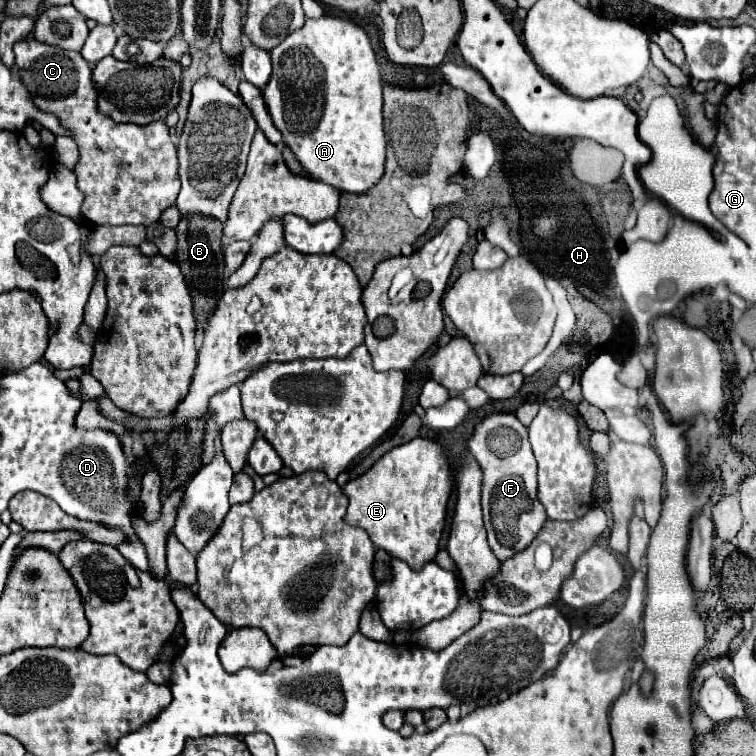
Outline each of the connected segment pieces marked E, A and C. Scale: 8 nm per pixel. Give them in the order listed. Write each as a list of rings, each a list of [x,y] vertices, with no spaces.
[[[416,437],[410,443],[394,447],[364,475],[348,481],[344,493],[350,499],[344,521],[364,529],[376,548],[384,549],[390,557],[406,561],[412,569],[420,569],[436,557],[446,505],[452,493],[448,457],[436,441]]]
[[[324,15],[320,19],[306,19],[304,27],[294,31],[292,35],[288,35],[278,47],[274,47],[270,51],[272,57],[272,75],[268,85],[264,87],[264,101],[266,107],[270,111],[270,117],[276,125],[276,129],[282,133],[282,141],[290,147],[290,151],[294,153],[294,157],[298,159],[298,163],[302,165],[302,169],[316,181],[328,183],[334,189],[342,191],[342,193],[366,193],[368,189],[372,189],[384,175],[384,161],[386,161],[386,135],[384,135],[384,123],[382,123],[382,73],[380,73],[380,65],[376,61],[374,49],[370,45],[368,35],[364,33],[364,29],[360,29],[358,25],[354,25],[348,19],[340,19],[340,17],[330,17]]]
[[[30,35],[14,45],[14,55],[16,55],[16,67],[20,73],[20,79],[26,85],[34,105],[40,107],[40,111],[56,115],[60,125],[64,125],[70,131],[70,137],[74,137],[80,149],[80,159],[74,169],[78,175],[78,189],[86,195],[84,205],[82,205],[82,215],[94,225],[148,227],[156,223],[160,215],[176,203],[176,197],[180,191],[176,145],[170,139],[166,123],[154,121],[152,125],[142,127],[142,125],[132,125],[132,123],[116,123],[110,117],[104,117],[98,111],[98,93],[92,81],[92,69],[88,61],[84,61],[80,51],[56,49],[52,45],[36,41]]]

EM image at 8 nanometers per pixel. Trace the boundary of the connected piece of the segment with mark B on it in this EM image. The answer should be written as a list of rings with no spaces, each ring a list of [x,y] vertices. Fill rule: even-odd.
[[[182,217],[176,227],[178,237],[178,249],[174,261],[184,273],[184,279],[190,287],[192,305],[194,305],[194,319],[198,329],[204,327],[204,321],[212,317],[212,309],[220,303],[220,297],[224,293],[224,281],[226,281],[226,265],[224,265],[224,253],[222,253],[222,223],[210,217]]]

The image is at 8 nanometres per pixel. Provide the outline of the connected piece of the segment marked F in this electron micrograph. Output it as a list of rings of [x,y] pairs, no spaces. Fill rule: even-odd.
[[[492,413],[492,415],[484,417],[474,427],[474,433],[468,441],[468,449],[484,473],[482,509],[484,509],[484,525],[488,531],[488,545],[490,545],[492,553],[500,561],[504,561],[504,559],[512,557],[514,553],[526,549],[530,545],[530,541],[536,537],[536,533],[540,531],[540,527],[544,525],[544,521],[548,521],[542,503],[536,499],[536,489],[538,489],[538,485],[536,485],[536,459],[534,459],[532,449],[530,449],[528,429],[516,419],[514,413]]]

